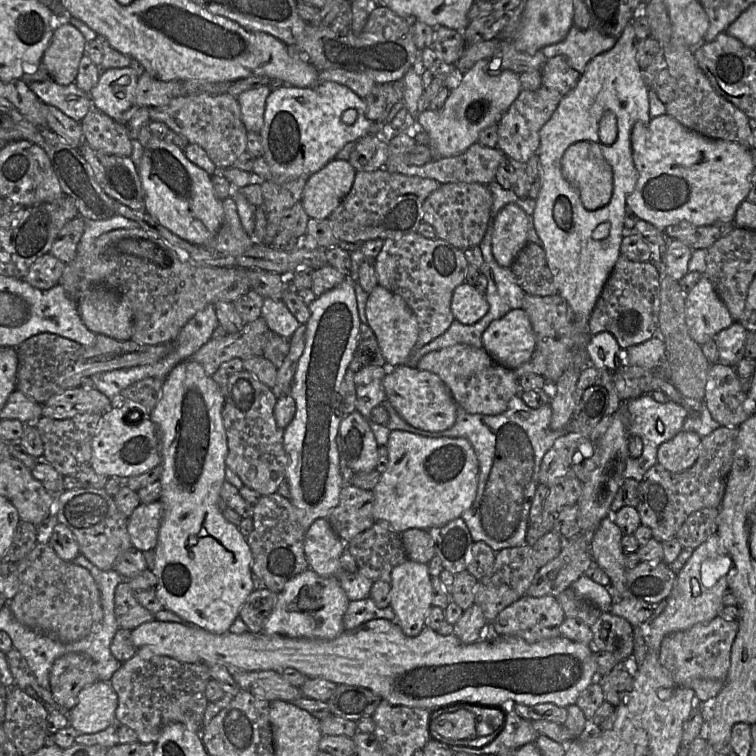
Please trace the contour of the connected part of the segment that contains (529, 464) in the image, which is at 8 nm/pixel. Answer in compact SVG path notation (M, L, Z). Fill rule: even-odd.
M519 393L509 400L507 409L500 414L470 414L459 408L455 424L448 430L439 432L439 437L466 438L477 456L479 473L476 498L472 506L461 514L474 542L484 542L495 552L527 544L526 534L531 503L540 483L539 472L542 459L556 439L565 433L565 430L552 430L552 418L553 411L550 404L531 408L522 400Z

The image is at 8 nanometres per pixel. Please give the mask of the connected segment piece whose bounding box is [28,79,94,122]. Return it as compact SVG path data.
M48 79L28 83L29 89L45 104L57 108L64 115L81 122L88 111L94 107L88 94L74 83L60 85Z

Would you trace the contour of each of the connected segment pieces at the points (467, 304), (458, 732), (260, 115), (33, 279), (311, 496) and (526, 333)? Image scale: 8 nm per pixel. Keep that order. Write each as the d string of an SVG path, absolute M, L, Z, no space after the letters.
M467 282L457 286L451 299L454 318L464 325L472 325L482 319L489 310L485 296Z
M467 709L443 713L430 721L431 733L437 733L449 740L471 740L476 733L476 716Z
M261 86L245 91L236 97L248 132L260 132L264 122L266 100L272 90L271 87Z
M47 253L29 268L24 281L34 288L48 290L60 282L66 264Z
M351 277L317 297L308 308L311 315L306 324L305 345L290 388L296 412L283 430L290 501L304 531L316 519L327 519L346 483L341 472L337 436L346 399L345 375L357 351L361 325Z
M522 308L490 323L482 334L483 348L499 364L515 370L536 351L536 335Z

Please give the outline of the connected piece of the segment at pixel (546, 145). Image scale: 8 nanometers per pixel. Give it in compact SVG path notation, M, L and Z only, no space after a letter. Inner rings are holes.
M631 22L610 50L597 55L587 65L576 87L561 100L540 130L536 155L540 160L542 185L535 199L534 227L542 241L558 294L566 300L573 321L581 331L588 329L589 317L621 254L624 218L628 212L626 198L634 190L638 179L631 147L632 128L638 121L648 122L651 119L650 88L643 80L642 69L636 59L637 42ZM605 111L611 111L617 119L617 137L612 144L602 143L599 137L599 121ZM584 140L599 144L613 171L611 200L596 210L584 207L579 192L562 172L562 160L568 147Z

